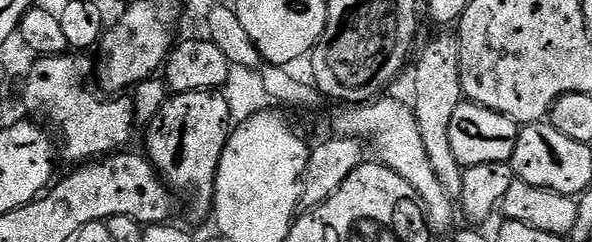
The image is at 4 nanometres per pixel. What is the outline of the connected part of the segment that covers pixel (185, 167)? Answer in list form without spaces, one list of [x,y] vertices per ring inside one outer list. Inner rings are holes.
[[[197,90],[167,97],[164,108],[148,124],[146,150],[151,164],[171,191],[191,194],[202,210],[209,211],[214,200],[214,177],[220,156],[232,133],[227,95],[213,90]]]

